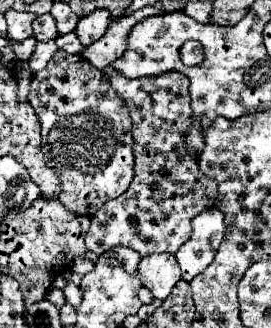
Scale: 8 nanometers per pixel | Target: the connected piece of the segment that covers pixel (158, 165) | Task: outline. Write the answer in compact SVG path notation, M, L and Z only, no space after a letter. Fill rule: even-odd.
M105 67L111 85L123 97L133 119L135 177L125 195L103 203L91 217L91 229L85 235L87 249L103 255L115 245L133 247L141 255L177 253L191 237L191 219L215 205L217 183L201 173L197 159L187 153L185 135L191 125L189 79L178 71L169 71L148 79L125 79L113 67Z

